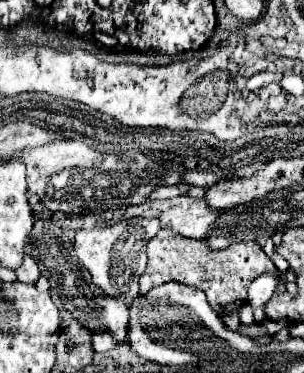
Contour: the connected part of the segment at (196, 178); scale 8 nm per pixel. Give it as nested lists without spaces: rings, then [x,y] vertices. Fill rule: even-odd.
[[[191,170],[191,172],[187,172],[187,176],[181,178],[181,182],[195,184],[195,186],[205,186],[205,188],[217,184],[219,180],[221,180],[219,176],[215,176],[213,172],[207,172],[207,170]]]

